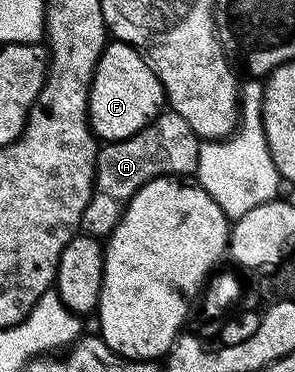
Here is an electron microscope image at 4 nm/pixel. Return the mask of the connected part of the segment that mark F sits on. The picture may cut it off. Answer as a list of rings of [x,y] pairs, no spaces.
[[[116,39],[108,43],[91,76],[91,90],[87,100],[91,132],[96,138],[103,143],[129,139],[129,135],[144,129],[164,109],[162,81],[144,54]]]

